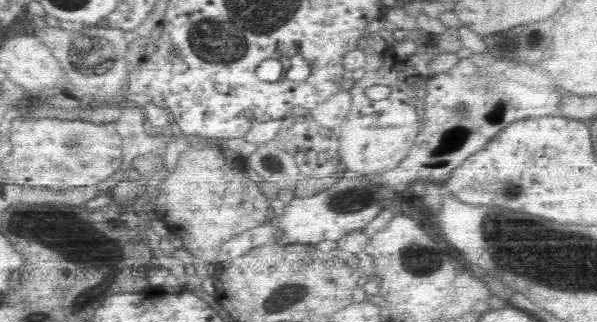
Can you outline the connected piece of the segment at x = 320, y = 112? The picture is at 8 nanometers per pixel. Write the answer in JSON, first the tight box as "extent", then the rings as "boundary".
{"extent":[308,85,352,130],"boundary":[[[345,85],[336,90],[332,97],[328,97],[322,105],[316,105],[308,113],[312,115],[322,127],[337,130],[339,125],[346,119],[352,105],[352,98]]]}

